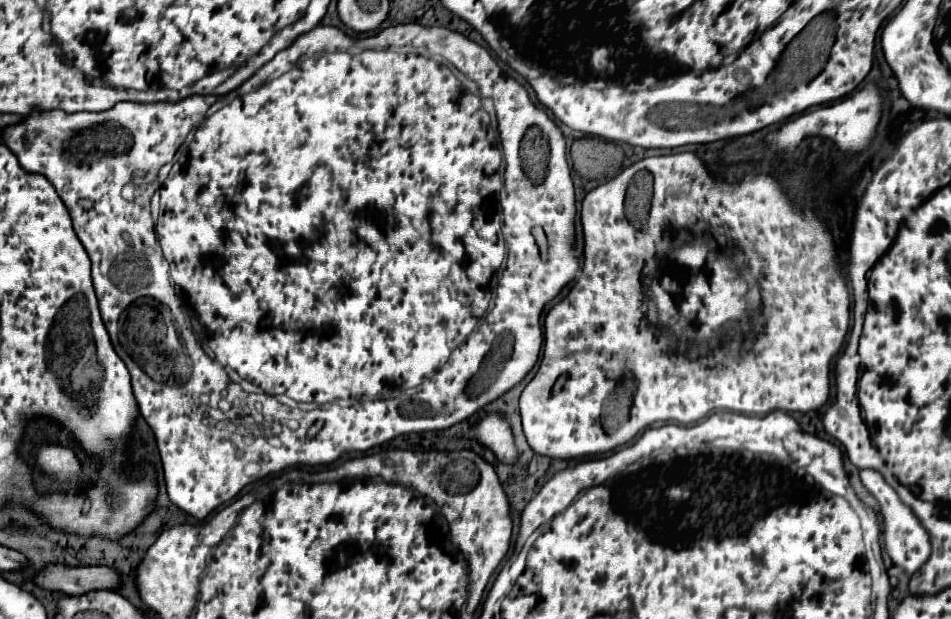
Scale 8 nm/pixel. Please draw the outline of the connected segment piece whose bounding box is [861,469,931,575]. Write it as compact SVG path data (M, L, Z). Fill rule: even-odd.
M863 469L861 471L861 483L867 487L867 491L879 501L881 507L881 517L883 517L883 543L885 549L893 561L893 565L901 567L905 573L913 575L931 555L931 543L929 543L929 533L925 527L919 523L919 519L913 515L913 511L901 503L899 495L885 483L885 479L873 471L873 469Z

